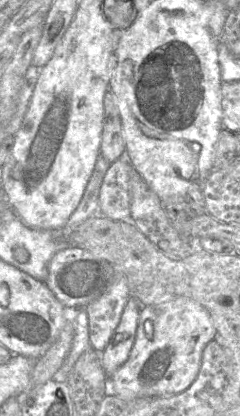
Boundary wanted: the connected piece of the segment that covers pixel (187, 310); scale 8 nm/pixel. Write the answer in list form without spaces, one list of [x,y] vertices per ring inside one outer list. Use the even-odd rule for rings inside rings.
[[[176,297],[140,310],[135,342],[128,360],[108,377],[108,394],[122,399],[159,397],[185,391],[196,379],[205,346],[215,339],[215,327],[207,310],[187,297]]]

